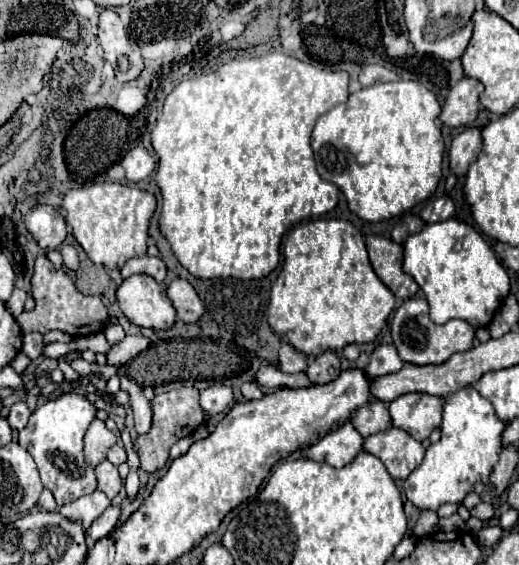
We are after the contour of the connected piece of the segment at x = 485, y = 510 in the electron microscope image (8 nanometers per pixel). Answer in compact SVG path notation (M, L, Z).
M481 501L479 505L475 505L475 507L471 509L471 515L477 517L477 519L481 519L481 521L491 521L493 515L495 515L495 509L493 509L491 503L483 503L483 501Z

